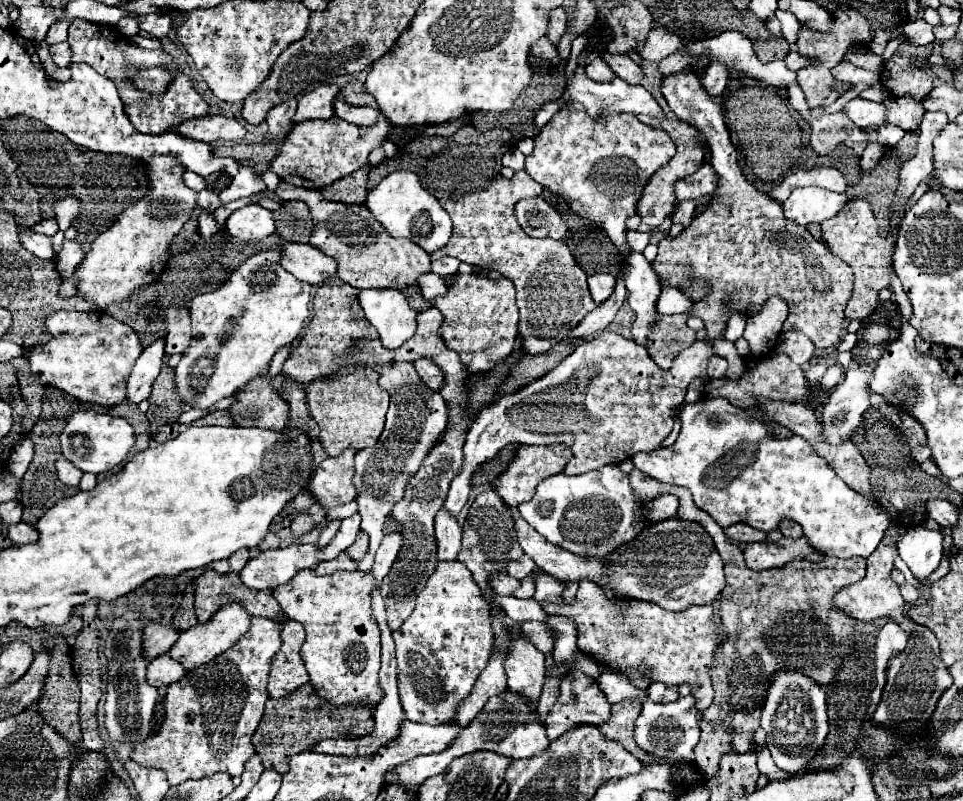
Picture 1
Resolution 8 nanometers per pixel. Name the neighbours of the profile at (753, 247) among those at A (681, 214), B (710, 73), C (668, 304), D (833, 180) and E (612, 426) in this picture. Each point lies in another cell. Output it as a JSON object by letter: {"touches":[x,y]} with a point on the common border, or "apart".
{"A":{"touches":[690,220]},"B":{"touches":[704,89]},"C":{"touches":[671,286]},"D":{"touches":[775,199]},"E":{"touches":[673,357]}}

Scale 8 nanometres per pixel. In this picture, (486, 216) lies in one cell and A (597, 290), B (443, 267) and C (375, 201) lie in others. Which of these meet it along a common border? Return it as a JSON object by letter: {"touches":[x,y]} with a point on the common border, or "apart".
{"A":{"touches":[590,292]},"B":{"touches":[448,256]},"C":{"touches":[451,226]}}

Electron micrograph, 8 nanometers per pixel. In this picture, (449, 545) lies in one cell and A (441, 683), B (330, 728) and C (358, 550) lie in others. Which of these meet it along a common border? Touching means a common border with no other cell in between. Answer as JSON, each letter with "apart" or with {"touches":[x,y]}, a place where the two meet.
{"A":{"touches":[447,560]},"B":"apart","C":"apart"}

